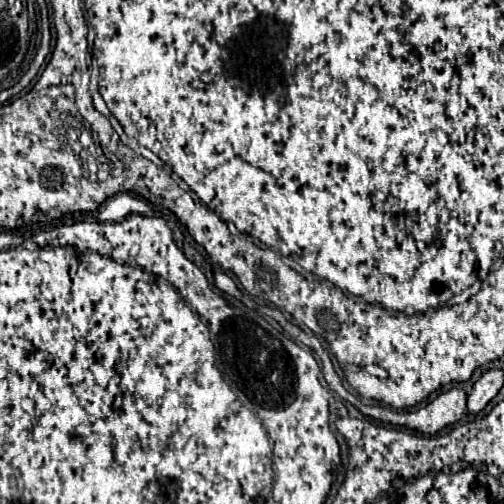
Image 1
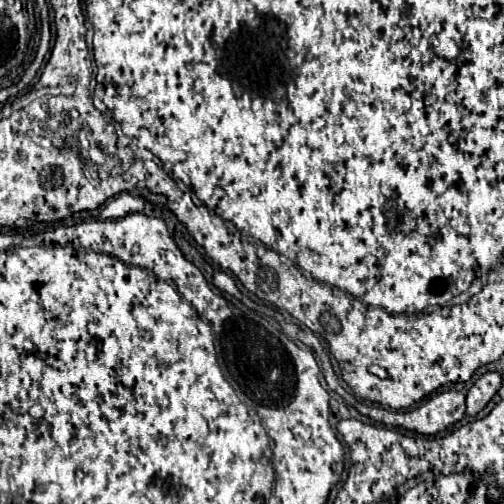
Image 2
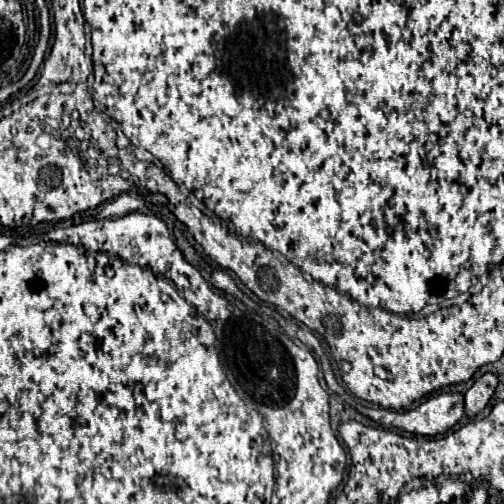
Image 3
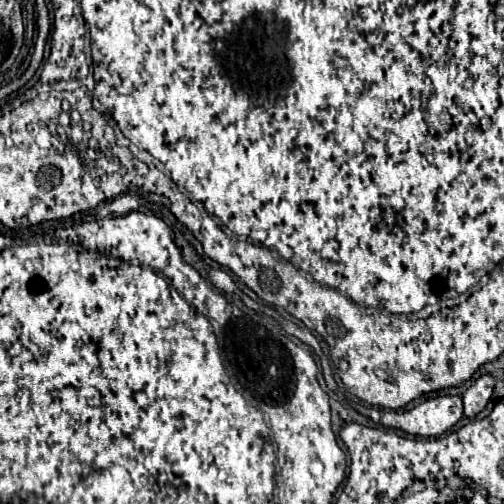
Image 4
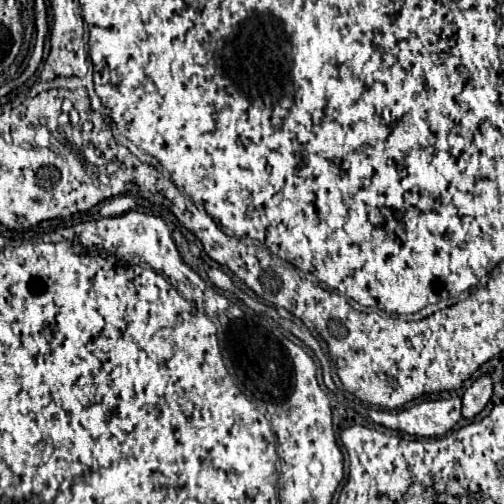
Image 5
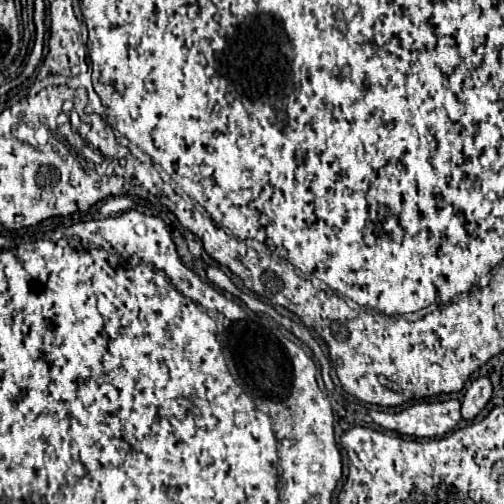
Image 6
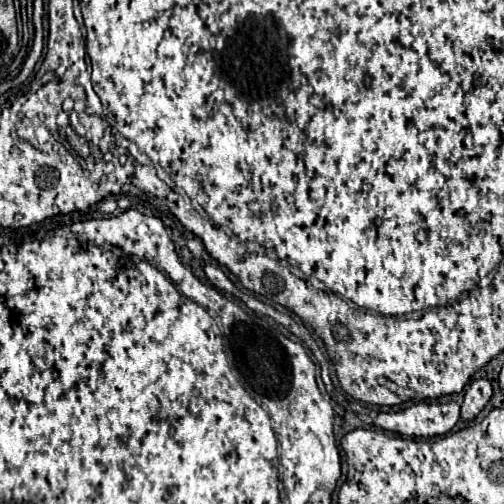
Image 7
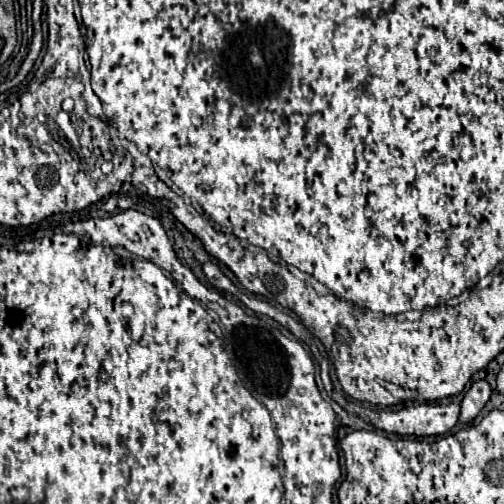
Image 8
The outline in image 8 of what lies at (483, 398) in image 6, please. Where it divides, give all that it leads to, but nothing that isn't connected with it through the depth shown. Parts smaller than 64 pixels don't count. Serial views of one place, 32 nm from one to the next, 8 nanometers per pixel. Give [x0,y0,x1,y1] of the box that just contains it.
[460,380,492,422]

